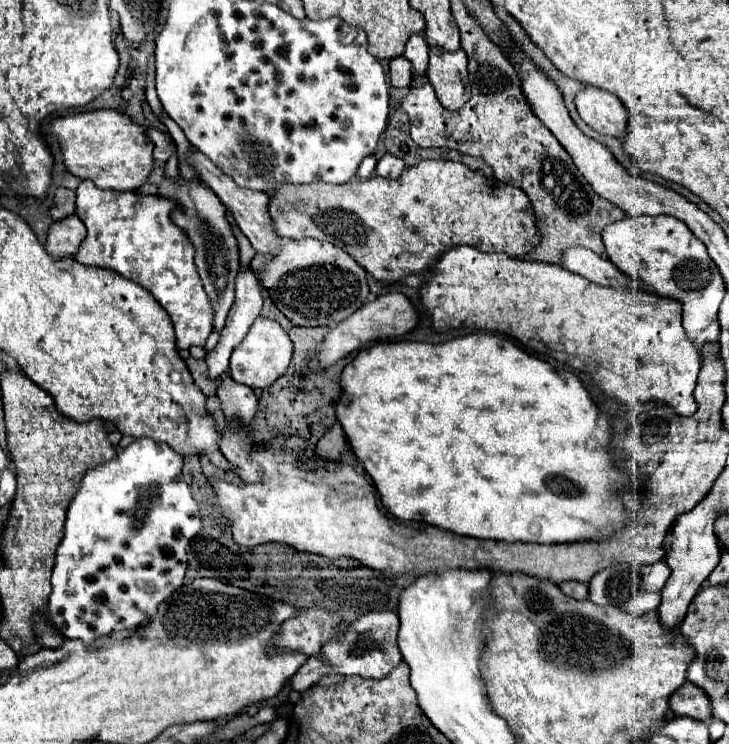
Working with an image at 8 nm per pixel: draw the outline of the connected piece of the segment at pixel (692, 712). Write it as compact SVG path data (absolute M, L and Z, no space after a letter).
M686 681L676 693L672 693L670 709L674 711L674 715L704 721L704 719L710 719L712 715L712 701L700 687Z

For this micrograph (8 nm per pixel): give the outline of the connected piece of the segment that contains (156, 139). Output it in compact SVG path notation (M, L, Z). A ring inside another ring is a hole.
M146 127L146 135L154 143L154 159L158 163L166 163L170 153L172 153L172 143L170 143L168 135L158 131L158 129L152 129L152 127Z

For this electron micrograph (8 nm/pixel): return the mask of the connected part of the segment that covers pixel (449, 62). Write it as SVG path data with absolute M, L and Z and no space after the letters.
M430 47L430 63L424 75L446 109L460 109L470 97L466 65L468 59L462 49L450 53L442 47Z

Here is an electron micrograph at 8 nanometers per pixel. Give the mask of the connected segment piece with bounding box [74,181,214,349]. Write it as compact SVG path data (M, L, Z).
M82 181L76 189L76 215L84 221L88 235L74 259L82 265L112 269L148 289L170 315L178 349L188 349L206 343L212 333L214 309L198 277L192 245L170 221L174 207L176 201L156 195L100 189L92 181Z

